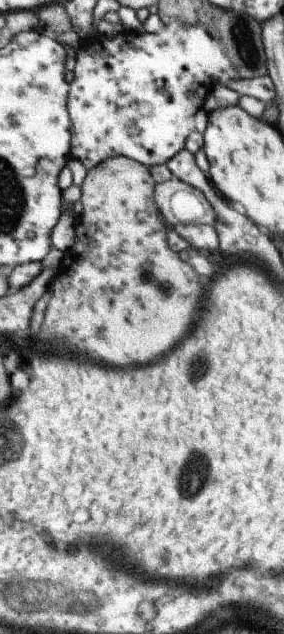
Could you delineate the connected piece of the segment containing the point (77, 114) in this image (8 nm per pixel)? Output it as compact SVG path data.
M175 19L171 25L165 25L165 29L157 31L157 33L135 34L133 31L124 30L121 34L113 37L98 33L91 39L82 41L77 47L76 53L76 65L73 70L74 78L70 82L70 115L73 121L71 149L73 150L73 157L78 158L88 170L93 169L105 160L119 156L130 157L148 168L169 163L185 149L185 141L187 141L189 134L196 131L195 113L199 109L205 108L207 97L210 96L211 91L225 87L224 84L228 80L240 79L237 69L231 63L231 59L226 54L222 42L213 37L207 31L205 25L187 25L179 19Z

